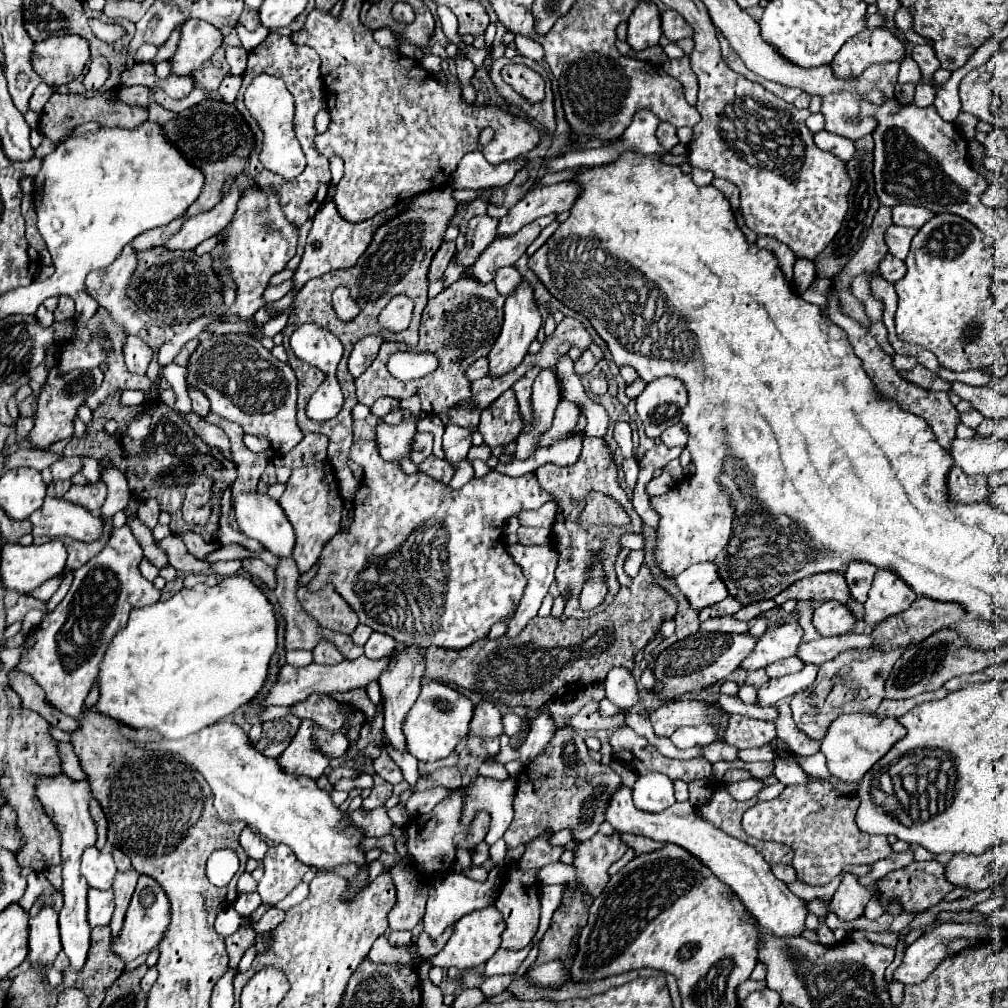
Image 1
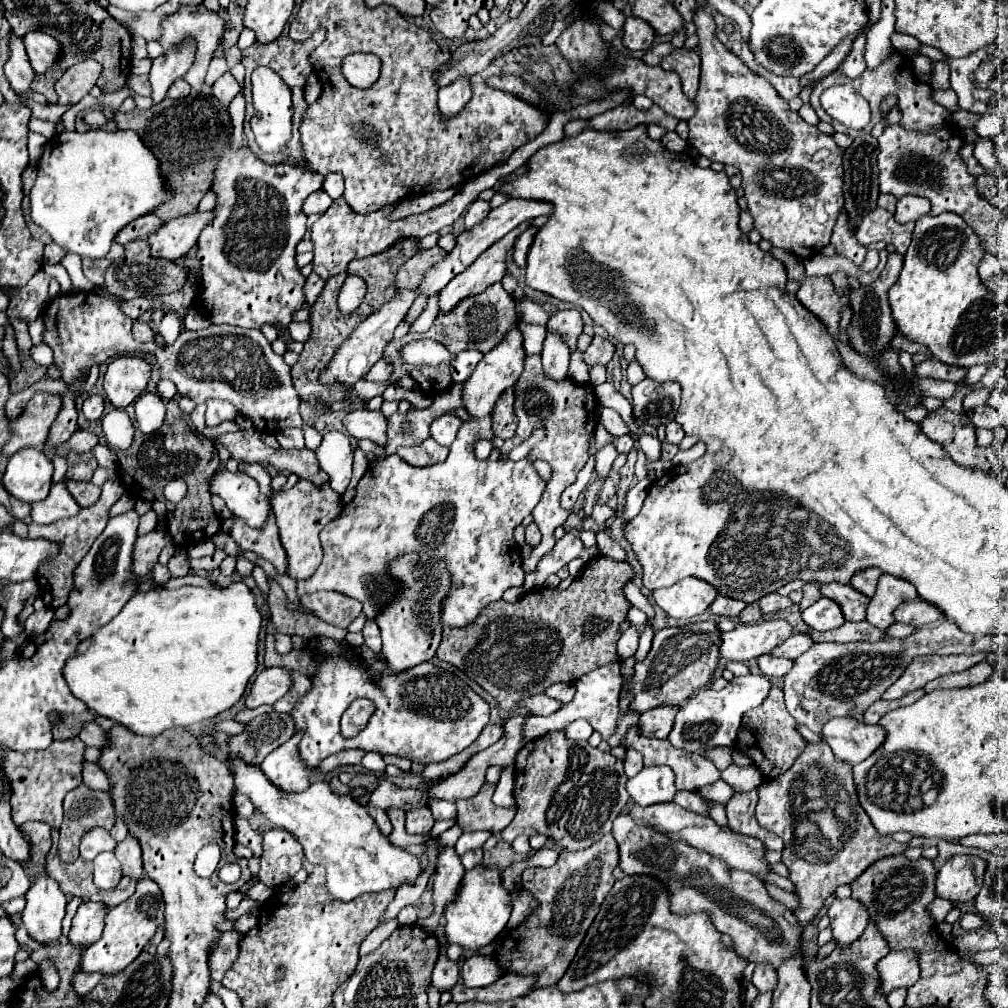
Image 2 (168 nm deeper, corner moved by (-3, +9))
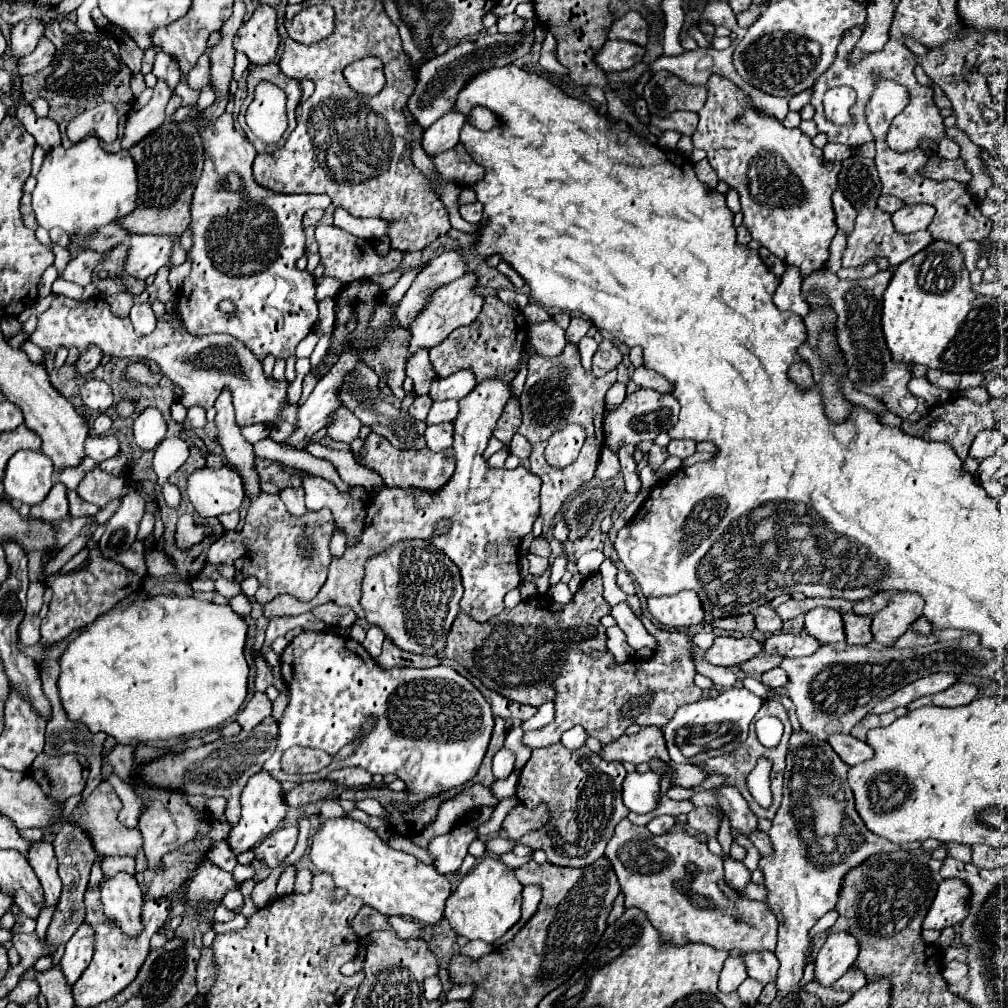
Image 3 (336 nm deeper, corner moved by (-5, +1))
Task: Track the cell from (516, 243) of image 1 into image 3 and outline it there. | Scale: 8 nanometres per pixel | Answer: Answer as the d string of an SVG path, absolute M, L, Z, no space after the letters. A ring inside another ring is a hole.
M467 272L465 276L461 276L459 280L447 284L447 288L441 288L433 298L431 304L427 304L427 308L423 308L423 312L419 312L419 320L415 320L415 324L411 324L409 332L411 332L411 342L409 342L409 354L415 352L417 348L433 348L435 344L439 344L443 338L449 336L451 330L459 328L459 326L467 326L471 324L483 306L483 296L477 294L477 274L475 272Z

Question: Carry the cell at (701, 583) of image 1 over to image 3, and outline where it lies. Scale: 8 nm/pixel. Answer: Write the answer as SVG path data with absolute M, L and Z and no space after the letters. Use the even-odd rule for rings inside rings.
M683 590L675 596L661 596L661 598L649 598L649 612L663 624L671 628L683 628L701 624L705 610L697 596L697 592Z

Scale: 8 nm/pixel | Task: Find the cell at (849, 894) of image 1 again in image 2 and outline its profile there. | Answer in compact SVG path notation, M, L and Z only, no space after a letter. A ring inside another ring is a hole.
M851 898L833 900L833 904L827 910L827 916L831 918L833 942L839 948L845 948L853 940L857 940L867 928L867 918L869 918L863 904Z

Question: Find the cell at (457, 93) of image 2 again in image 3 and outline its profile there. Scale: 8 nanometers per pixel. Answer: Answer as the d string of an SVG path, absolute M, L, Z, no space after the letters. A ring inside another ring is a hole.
M457 108L447 112L445 116L441 116L435 124L431 124L425 132L423 132L423 150L429 156L435 156L439 152L445 152L449 148L453 148L459 142L459 134L463 124L467 122L467 116L463 112L459 112Z

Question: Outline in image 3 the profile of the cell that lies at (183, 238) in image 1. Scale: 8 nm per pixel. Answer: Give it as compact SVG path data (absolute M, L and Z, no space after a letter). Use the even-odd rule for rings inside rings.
M133 234L129 242L129 256L127 256L127 272L145 280L147 276L155 274L159 268L171 262L175 236L161 234L161 236L147 236L147 234Z

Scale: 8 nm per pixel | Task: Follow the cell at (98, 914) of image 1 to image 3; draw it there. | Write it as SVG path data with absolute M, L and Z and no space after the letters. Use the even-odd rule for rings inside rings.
M85 922L65 944L65 954L61 958L61 970L69 984L75 984L77 978L83 974L83 970L91 962L93 950L95 950L95 930L91 928L91 924Z

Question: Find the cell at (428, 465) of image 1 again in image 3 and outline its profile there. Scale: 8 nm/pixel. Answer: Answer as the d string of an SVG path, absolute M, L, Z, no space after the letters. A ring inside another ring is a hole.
M371 432L367 436L365 448L367 448L367 452L365 452L361 464L375 470L387 486L403 486L403 488L413 486L413 488L433 492L435 488L441 488L455 470L453 448L443 450L443 452L431 452L429 448L423 448L423 452L401 452L401 450L395 450L387 438L383 438L375 432Z

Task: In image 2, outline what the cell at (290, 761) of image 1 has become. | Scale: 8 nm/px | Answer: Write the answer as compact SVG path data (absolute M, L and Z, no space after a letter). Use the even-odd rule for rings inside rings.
M297 732L295 736L291 736L289 742L273 750L259 766L265 778L273 786L283 788L283 792L303 792L305 788L309 788L307 776L311 770L303 766L299 758L299 752L297 752L299 740L301 740L301 732Z

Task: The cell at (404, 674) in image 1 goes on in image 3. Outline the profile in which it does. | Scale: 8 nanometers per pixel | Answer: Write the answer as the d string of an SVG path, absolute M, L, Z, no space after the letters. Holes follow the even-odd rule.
M407 540L367 562L361 604L367 622L379 626L397 648L435 656L445 648L447 632L459 614L461 596L463 586L457 566L431 544Z

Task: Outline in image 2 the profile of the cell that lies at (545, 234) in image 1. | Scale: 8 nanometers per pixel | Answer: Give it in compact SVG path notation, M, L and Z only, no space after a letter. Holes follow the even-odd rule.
M527 228L517 240L515 240L515 246L513 246L513 260L519 268L525 268L527 264L527 252L529 252L529 246L531 246L531 240L535 236L537 228Z

